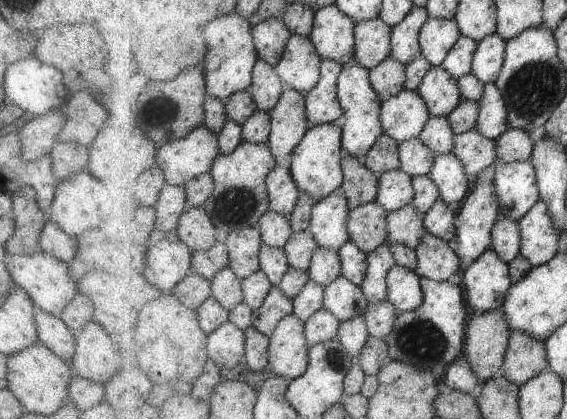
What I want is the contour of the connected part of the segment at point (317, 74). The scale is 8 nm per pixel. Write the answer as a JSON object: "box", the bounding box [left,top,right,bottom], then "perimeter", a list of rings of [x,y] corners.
{"box":[275,33,323,95],"perimeter":[[[293,33],[282,61],[275,67],[285,86],[306,95],[321,80],[323,60],[311,37]]]}

